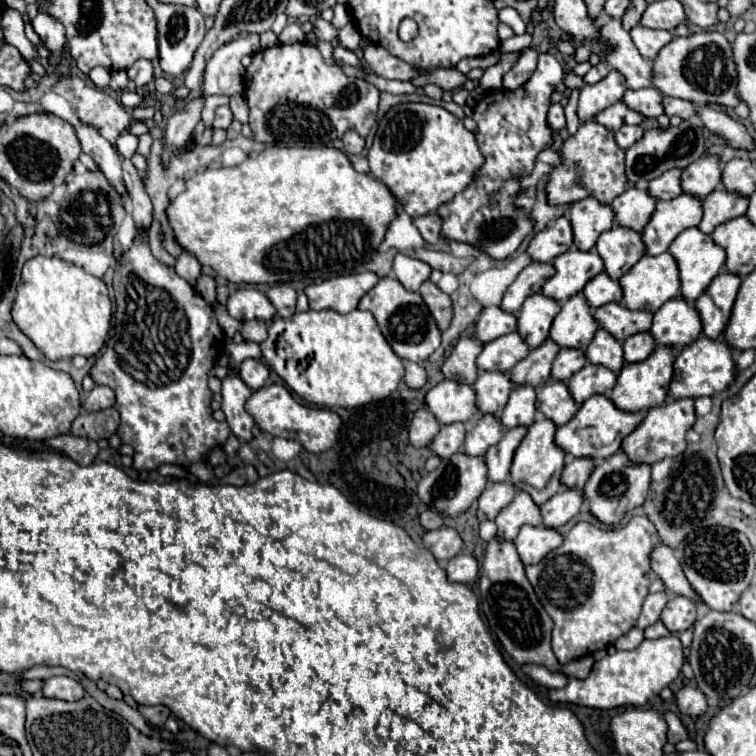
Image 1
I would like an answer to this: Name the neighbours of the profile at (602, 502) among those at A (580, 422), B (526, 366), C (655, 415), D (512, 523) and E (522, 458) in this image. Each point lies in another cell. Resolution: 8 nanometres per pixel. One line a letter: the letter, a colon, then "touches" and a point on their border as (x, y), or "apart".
A: touches (608, 456)
B: apart
C: touches (630, 459)
D: apart
E: apart

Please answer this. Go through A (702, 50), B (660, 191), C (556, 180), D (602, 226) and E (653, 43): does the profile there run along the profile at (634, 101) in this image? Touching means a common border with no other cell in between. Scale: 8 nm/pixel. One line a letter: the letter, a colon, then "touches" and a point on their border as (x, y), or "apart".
A: touches (659, 91)
B: apart
C: apart
D: apart
E: apart

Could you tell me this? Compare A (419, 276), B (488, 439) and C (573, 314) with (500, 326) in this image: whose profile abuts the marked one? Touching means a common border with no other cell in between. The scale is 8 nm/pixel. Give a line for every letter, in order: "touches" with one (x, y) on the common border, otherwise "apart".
A: apart
B: apart
C: apart

